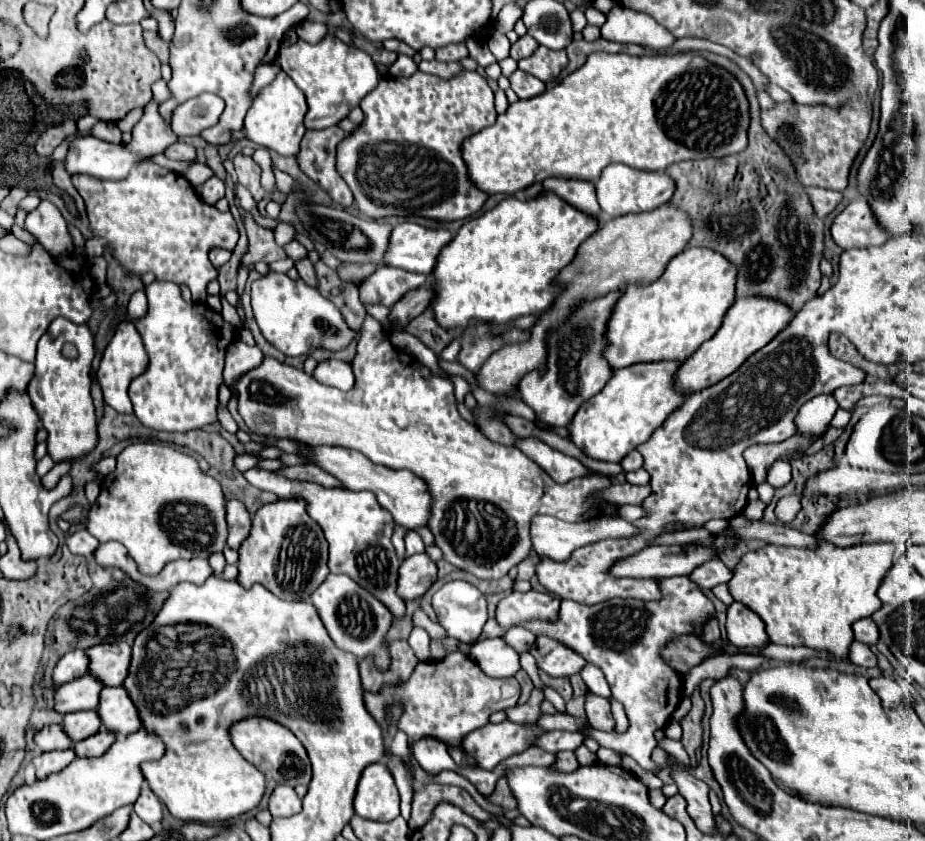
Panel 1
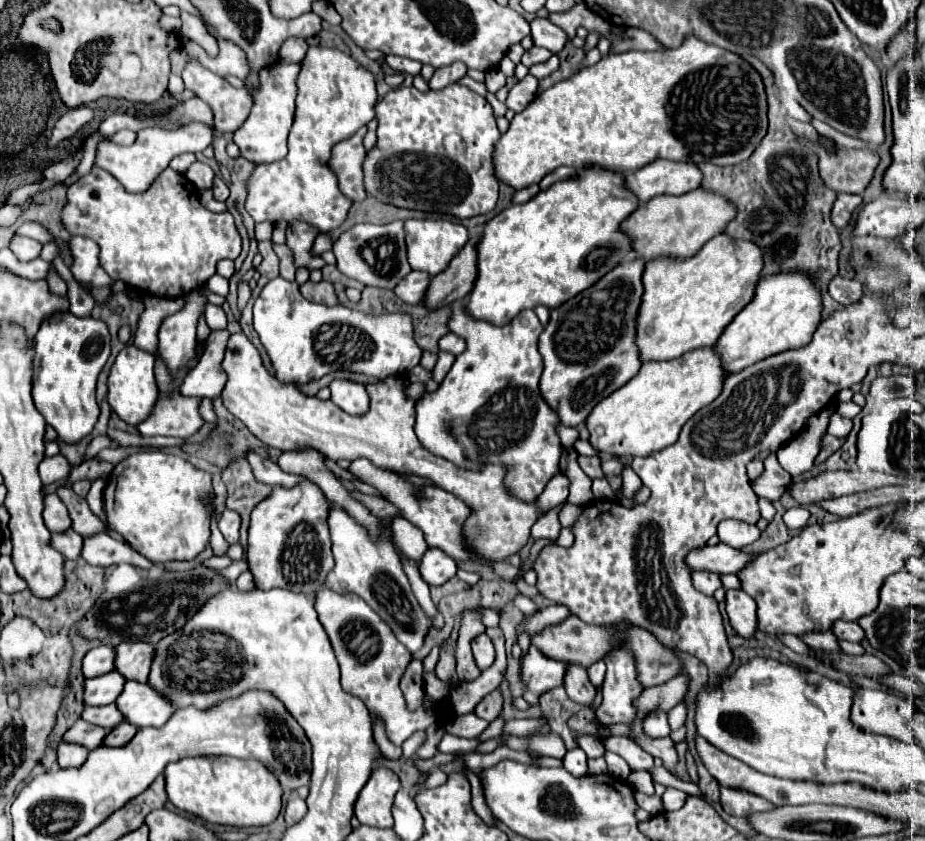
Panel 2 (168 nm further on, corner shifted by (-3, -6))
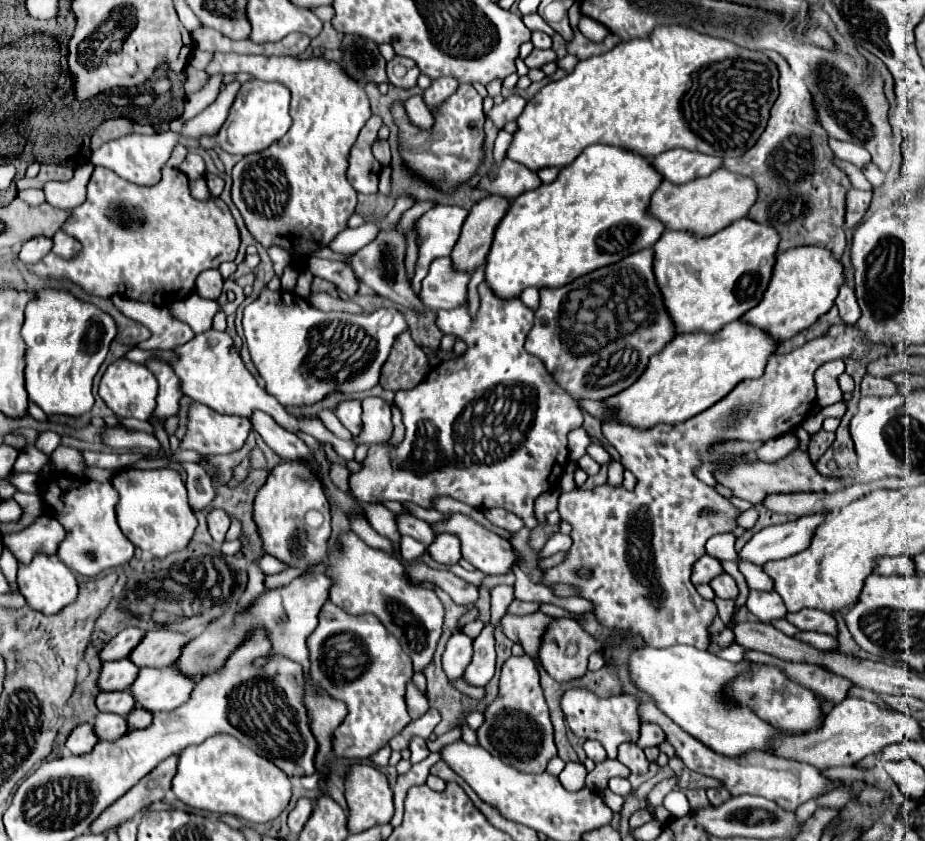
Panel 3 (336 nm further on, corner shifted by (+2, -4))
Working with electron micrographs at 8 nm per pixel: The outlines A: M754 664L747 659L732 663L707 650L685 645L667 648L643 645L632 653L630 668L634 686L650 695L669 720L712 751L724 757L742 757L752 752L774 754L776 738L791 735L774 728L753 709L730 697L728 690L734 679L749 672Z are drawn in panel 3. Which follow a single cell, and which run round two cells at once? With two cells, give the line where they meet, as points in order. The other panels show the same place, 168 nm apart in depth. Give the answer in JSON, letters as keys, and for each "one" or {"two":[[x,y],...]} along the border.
{"A":"one"}

